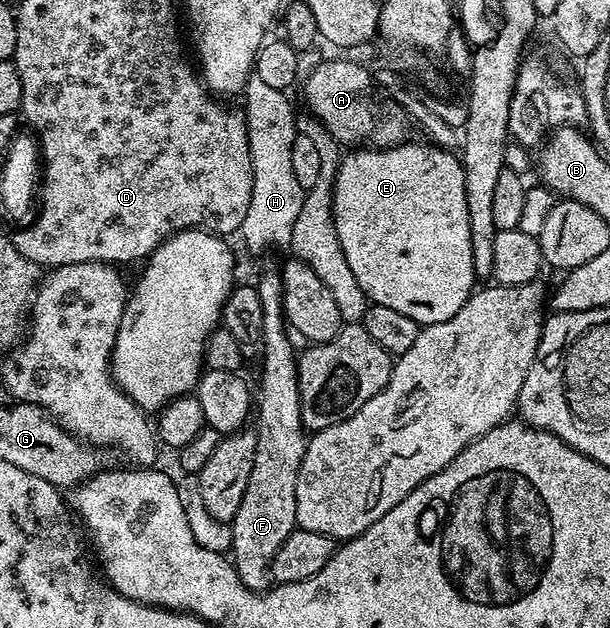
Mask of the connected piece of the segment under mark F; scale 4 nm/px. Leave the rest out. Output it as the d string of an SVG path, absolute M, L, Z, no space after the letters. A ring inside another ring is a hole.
M282 271L261 273L257 287L263 311L263 374L259 388L257 384L257 411L253 416L257 446L245 498L241 498L241 506L237 506L237 514L229 522L232 532L229 556L245 587L261 592L272 587L271 560L297 527L297 474L305 458L309 433L301 418L297 348L295 352L287 337L289 325L283 314Z

